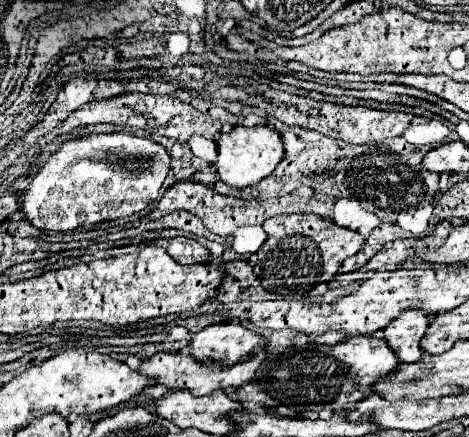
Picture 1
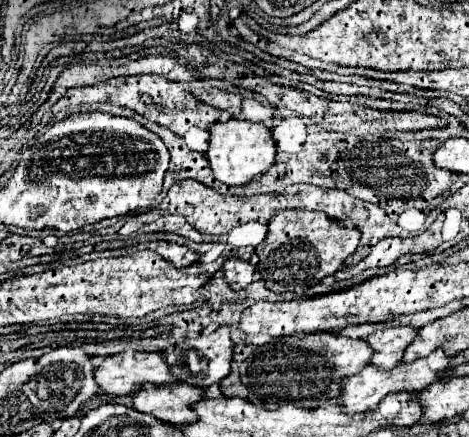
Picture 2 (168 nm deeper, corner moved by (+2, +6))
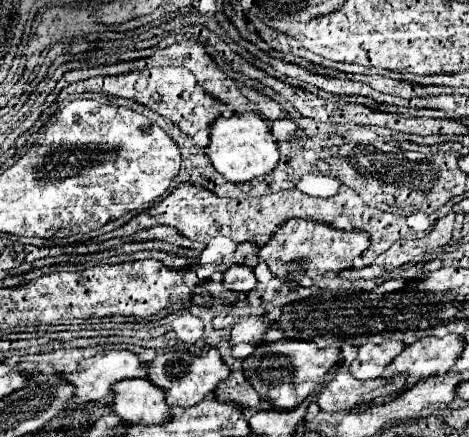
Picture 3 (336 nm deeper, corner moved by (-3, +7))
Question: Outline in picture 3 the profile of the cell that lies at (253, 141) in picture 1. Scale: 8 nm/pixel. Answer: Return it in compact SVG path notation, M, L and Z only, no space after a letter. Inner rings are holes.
M257 113L231 115L229 119L219 117L211 125L211 143L205 147L213 167L231 183L247 183L255 177L269 175L279 163L279 149L273 141L267 121Z

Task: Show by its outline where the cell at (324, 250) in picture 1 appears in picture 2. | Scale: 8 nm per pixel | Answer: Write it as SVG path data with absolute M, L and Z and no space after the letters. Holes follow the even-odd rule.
M280 210L268 222L268 236L256 246L260 258L258 272L266 282L266 288L282 294L294 292L302 294L310 286L318 284L322 278L340 270L346 256L354 254L360 242L360 232L354 228L342 228L336 220L330 220L322 212L306 210Z

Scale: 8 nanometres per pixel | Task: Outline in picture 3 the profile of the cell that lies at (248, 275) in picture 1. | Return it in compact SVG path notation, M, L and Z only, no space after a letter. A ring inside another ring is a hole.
M231 265L223 273L223 287L231 291L251 291L255 287L257 279L253 275L253 269L247 265Z

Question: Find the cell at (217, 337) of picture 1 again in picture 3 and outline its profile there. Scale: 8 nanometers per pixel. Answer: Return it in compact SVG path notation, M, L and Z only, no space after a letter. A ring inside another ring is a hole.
M217 347L209 351L191 353L191 351L167 351L157 355L149 365L149 379L167 391L167 403L179 407L191 407L213 395L217 385L229 377L229 367L223 363L223 357Z

